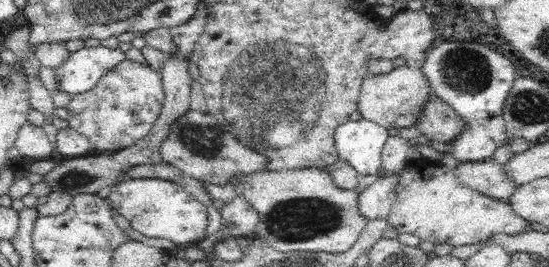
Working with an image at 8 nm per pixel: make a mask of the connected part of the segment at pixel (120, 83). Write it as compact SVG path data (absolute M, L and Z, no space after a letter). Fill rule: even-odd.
M125 59L104 74L94 88L71 99L67 122L88 138L92 149L109 152L131 146L143 138L155 124L163 105L164 89L159 71L146 63Z

